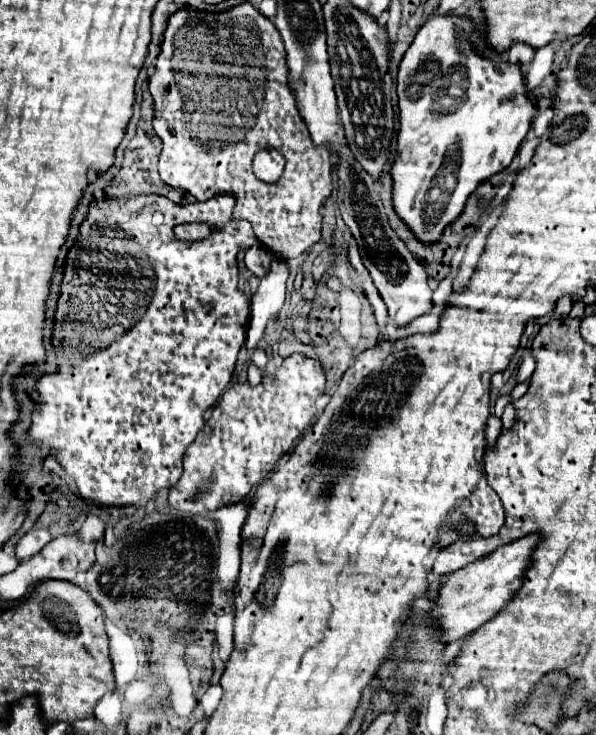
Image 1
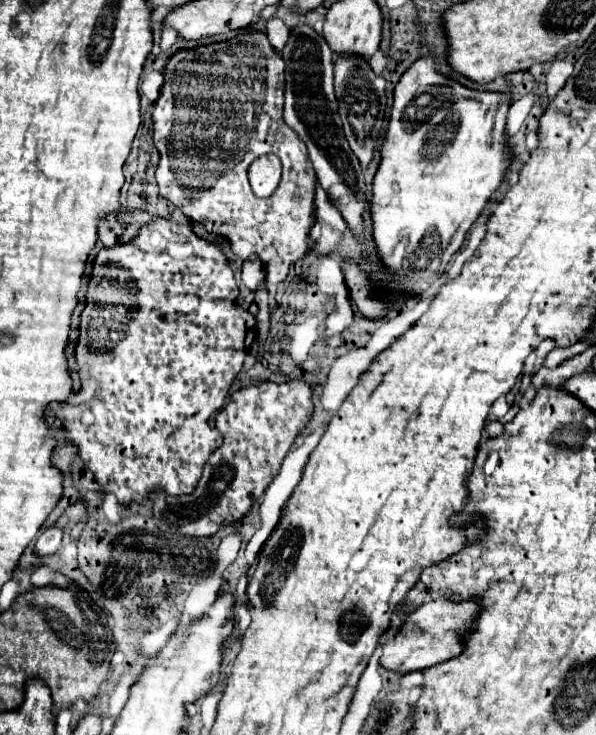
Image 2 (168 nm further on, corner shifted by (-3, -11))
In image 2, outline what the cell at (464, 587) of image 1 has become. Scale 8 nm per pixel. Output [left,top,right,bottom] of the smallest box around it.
[380,599,480,673]

